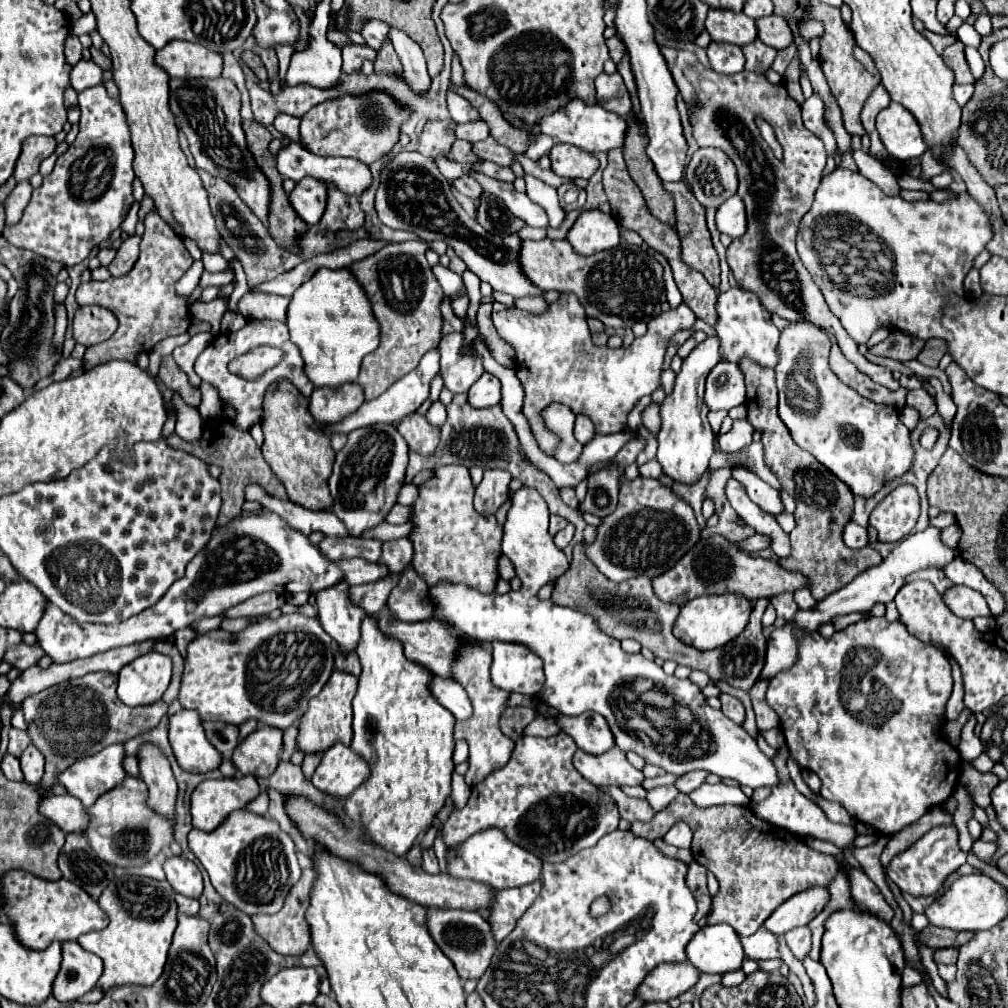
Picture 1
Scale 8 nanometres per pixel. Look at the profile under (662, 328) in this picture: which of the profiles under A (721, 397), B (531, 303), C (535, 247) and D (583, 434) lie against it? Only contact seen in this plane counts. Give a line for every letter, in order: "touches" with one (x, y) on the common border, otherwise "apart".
A: apart
B: touches (530, 310)
C: touches (578, 299)
D: touches (589, 420)

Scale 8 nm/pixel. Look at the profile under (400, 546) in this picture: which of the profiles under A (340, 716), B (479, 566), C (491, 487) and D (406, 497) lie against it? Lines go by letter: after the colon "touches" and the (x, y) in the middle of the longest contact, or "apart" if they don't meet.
A: apart
B: touches (412, 547)
C: apart
D: apart

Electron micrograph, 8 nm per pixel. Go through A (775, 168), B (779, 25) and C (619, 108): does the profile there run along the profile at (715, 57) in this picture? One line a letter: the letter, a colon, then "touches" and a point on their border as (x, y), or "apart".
A: touches (725, 74)
B: apart
C: apart

